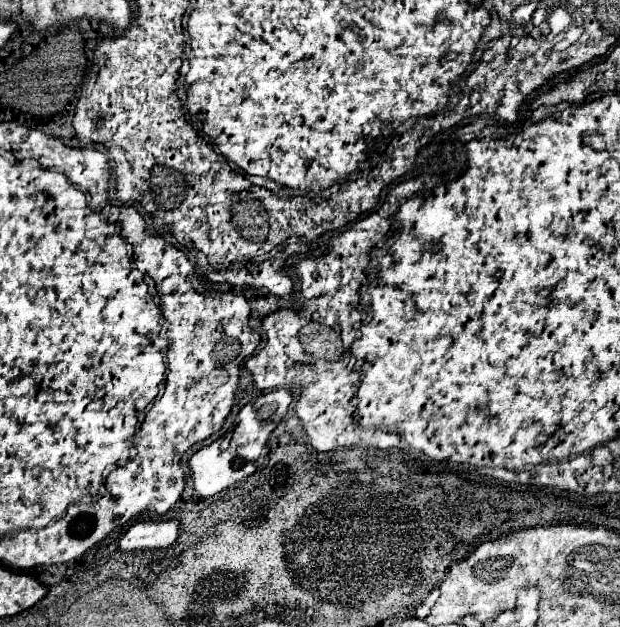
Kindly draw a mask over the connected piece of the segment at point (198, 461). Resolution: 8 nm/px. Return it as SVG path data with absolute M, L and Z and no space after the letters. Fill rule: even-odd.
M279 389L279 391L273 391L273 393L267 393L251 403L247 403L239 415L237 415L237 427L233 431L233 437L229 441L229 447L217 447L217 441L199 449L191 459L189 459L189 467L191 467L191 475L193 475L193 485L195 485L195 491L197 495L201 497L211 497L223 489L227 489L229 485L253 475L257 471L257 459L261 455L261 449L267 445L267 441L263 441L263 431L269 431L269 435L273 433L273 429L277 427L277 423L285 417L287 413L287 407L289 403L285 403L289 397L289 403L291 403L291 393L287 389ZM271 401L277 401L277 409L271 417L267 419L261 419L259 415L259 409ZM251 423L251 431L247 431L247 425ZM255 423L255 425L253 425Z

